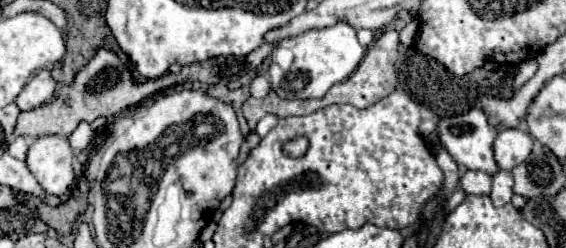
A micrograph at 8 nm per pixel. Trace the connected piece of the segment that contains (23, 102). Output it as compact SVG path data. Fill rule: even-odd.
M44 69L36 73L22 89L22 93L16 97L16 103L22 111L30 111L42 105L48 105L56 99L56 81L52 79L50 71Z

